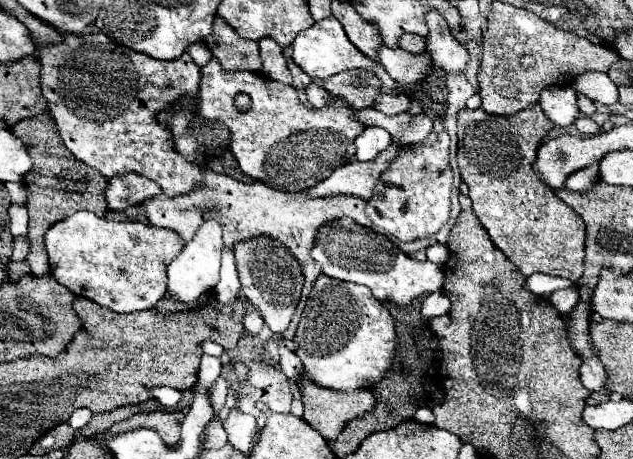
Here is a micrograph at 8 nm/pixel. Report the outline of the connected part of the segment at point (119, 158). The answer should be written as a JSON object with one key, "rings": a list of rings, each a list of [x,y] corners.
{"rings":[[[103,33],[89,35],[63,35],[65,41],[55,47],[45,47],[39,53],[41,69],[41,85],[43,97],[49,103],[49,113],[53,121],[57,121],[59,135],[67,149],[81,159],[83,163],[95,167],[105,177],[123,175],[135,171],[155,183],[161,185],[163,193],[173,197],[179,193],[187,193],[197,183],[201,183],[201,165],[189,163],[183,155],[179,155],[171,143],[171,133],[157,125],[155,115],[163,111],[169,103],[181,99],[181,95],[197,97],[199,91],[199,67],[191,59],[189,53],[183,53],[173,61],[159,61],[145,53],[135,53],[133,49],[115,43]]]}

